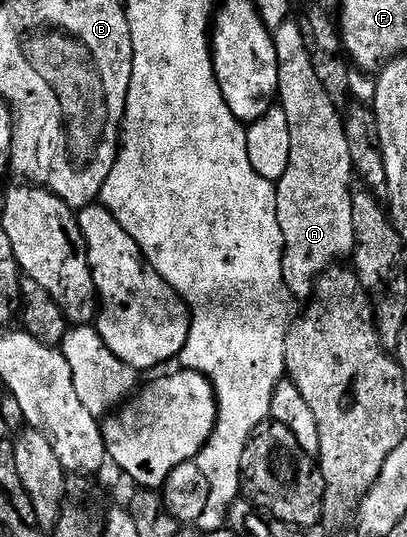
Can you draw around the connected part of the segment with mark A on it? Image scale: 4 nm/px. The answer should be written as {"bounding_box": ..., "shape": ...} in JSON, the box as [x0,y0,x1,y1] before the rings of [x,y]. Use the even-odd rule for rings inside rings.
{"bounding_box":[274,23,356,302],"shape":[[[299,23],[284,24],[275,29],[274,39],[278,54],[278,93],[279,107],[284,109],[290,122],[290,166],[286,166],[286,174],[276,184],[276,217],[284,239],[284,261],[282,274],[290,294],[297,301],[304,302],[312,295],[320,275],[333,267],[343,256],[351,257],[356,250],[356,230],[354,228],[354,206],[352,198],[354,187],[354,169],[350,158],[350,142],[346,142],[346,130],[342,112],[330,100],[322,83],[314,74],[310,54],[307,53],[303,30]]]}

